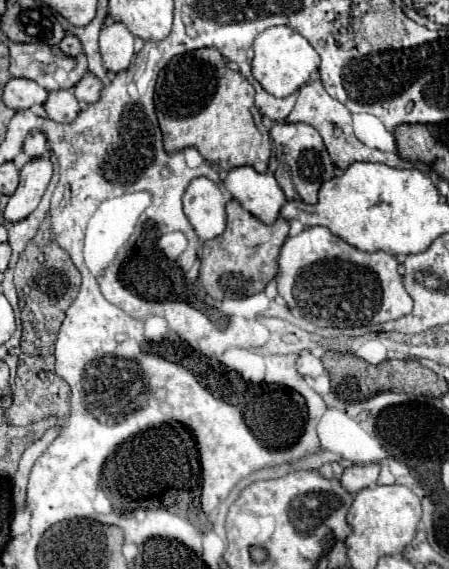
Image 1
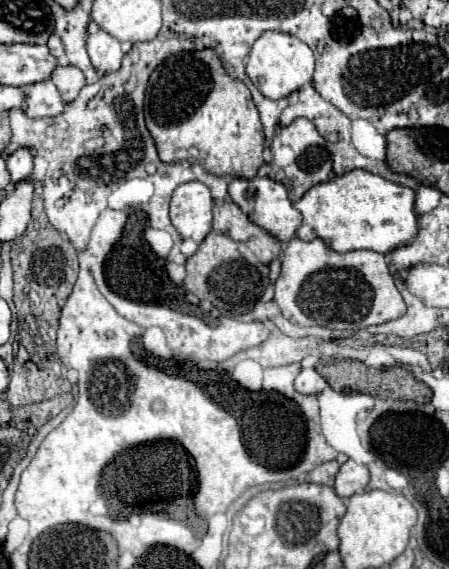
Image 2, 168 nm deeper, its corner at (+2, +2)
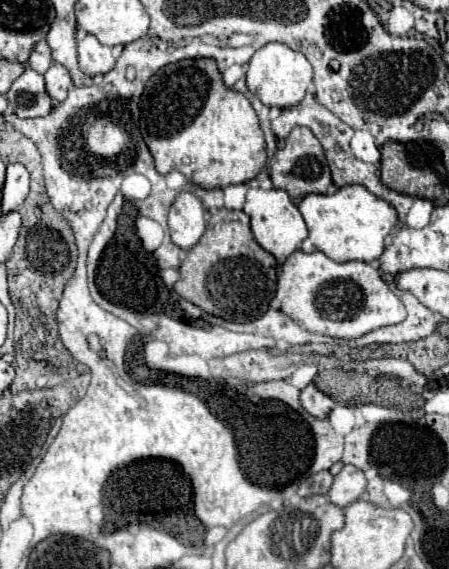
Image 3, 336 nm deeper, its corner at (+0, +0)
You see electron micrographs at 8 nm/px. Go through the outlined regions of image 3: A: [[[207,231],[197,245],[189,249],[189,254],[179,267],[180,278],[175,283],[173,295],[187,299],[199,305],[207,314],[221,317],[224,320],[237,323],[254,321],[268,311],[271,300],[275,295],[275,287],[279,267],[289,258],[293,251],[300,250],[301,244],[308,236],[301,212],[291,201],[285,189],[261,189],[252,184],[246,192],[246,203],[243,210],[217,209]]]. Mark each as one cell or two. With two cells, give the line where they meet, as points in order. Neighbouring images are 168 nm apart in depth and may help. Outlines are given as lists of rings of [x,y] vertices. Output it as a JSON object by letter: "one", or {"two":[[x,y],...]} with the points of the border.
{"A":{"two":[[243,210],[248,217],[252,235],[274,256],[279,266]]}}

